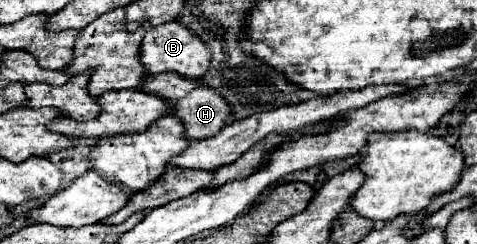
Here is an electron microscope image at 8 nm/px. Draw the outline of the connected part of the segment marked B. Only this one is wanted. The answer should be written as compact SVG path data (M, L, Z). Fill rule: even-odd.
M171 21L165 25L157 25L157 27L145 25L145 29L147 33L141 43L141 61L145 63L147 71L151 71L153 75L175 71L189 79L201 79L209 71L211 59L213 59L209 47L205 47L205 43L197 39L197 35L189 31L185 25L181 25L179 21Z

